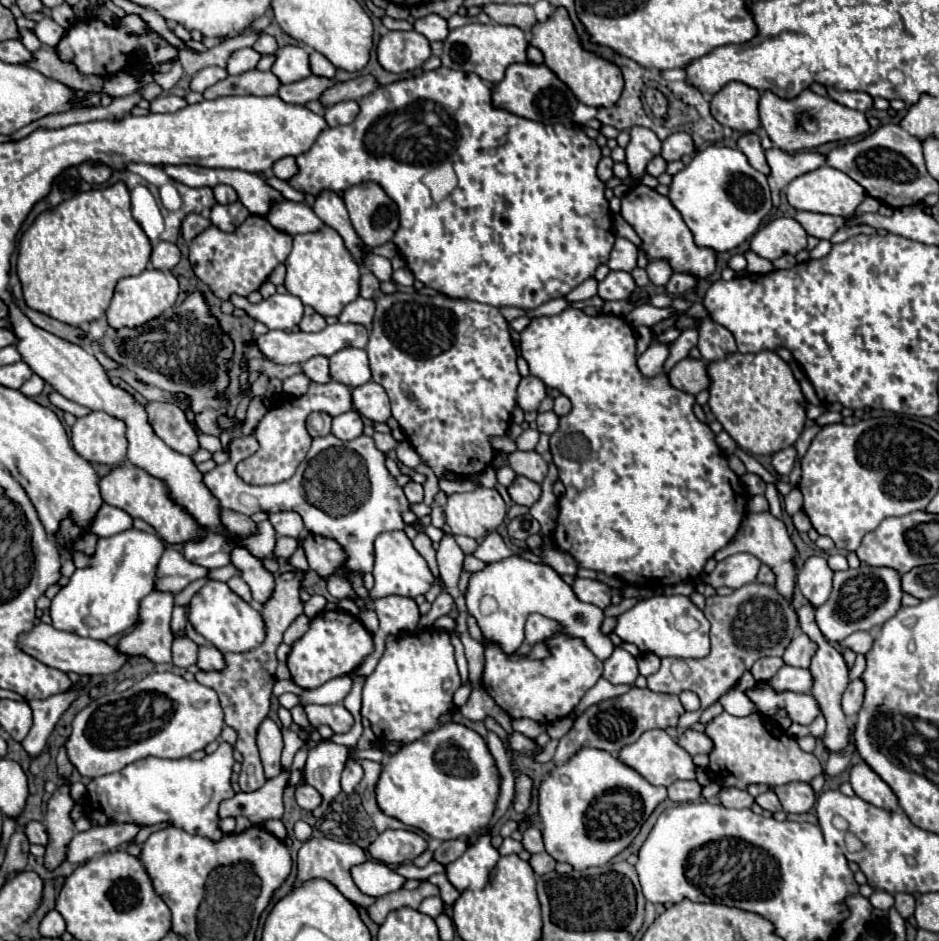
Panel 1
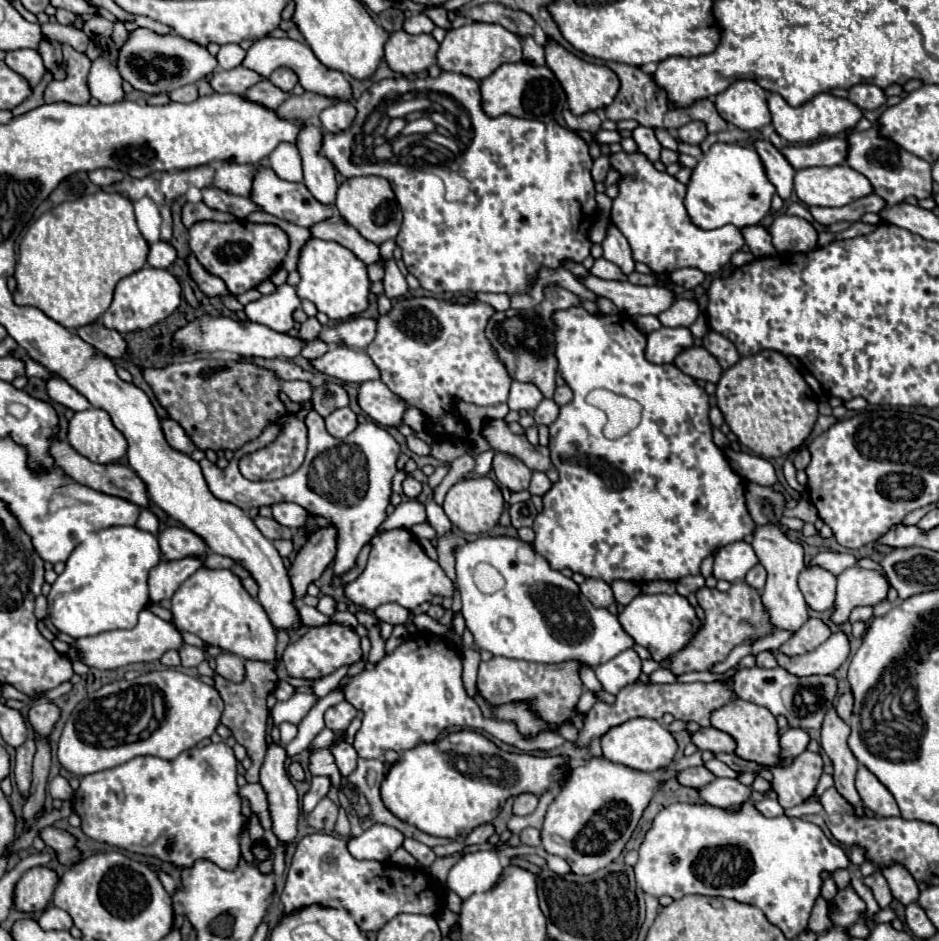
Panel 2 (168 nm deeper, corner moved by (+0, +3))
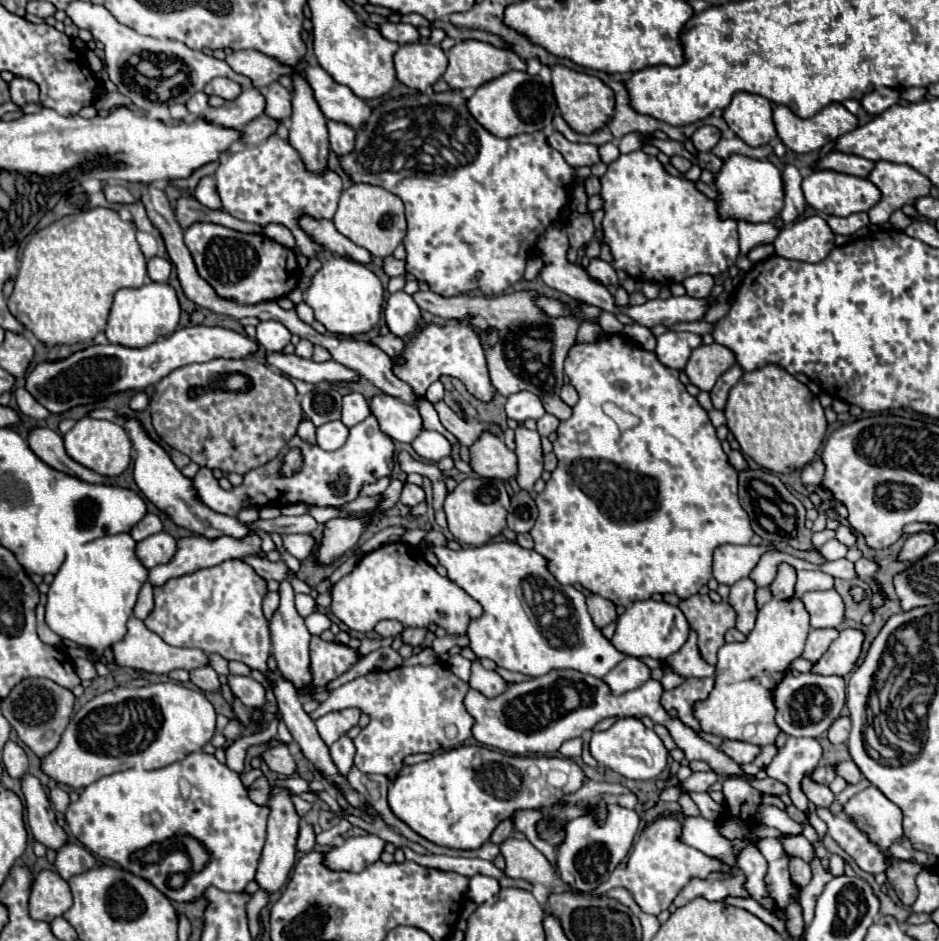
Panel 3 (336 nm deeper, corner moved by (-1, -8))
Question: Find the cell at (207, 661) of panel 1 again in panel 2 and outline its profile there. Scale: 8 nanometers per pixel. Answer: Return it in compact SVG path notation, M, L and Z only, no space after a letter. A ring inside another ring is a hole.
M221 653L217 657L215 671L217 671L217 675L221 675L233 683L241 683L245 679L245 663L241 657L237 657L233 653Z

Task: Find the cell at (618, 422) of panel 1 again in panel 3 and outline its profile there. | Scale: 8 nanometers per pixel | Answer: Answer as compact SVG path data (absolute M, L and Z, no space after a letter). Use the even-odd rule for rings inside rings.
M610 334L610 336L602 336L598 342L582 342L582 344L574 344L566 356L564 362L564 372L570 378L570 384L576 388L580 400L578 406L574 406L574 414L560 422L556 434L556 442L554 442L554 454L558 458L558 466L552 472L552 478L546 482L544 492L540 492L536 496L536 506L538 506L538 520L534 524L534 528L530 530L532 538L534 538L534 550L542 556L546 556L550 574L560 582L560 584L582 584L586 590L590 590L592 594L598 594L606 600L612 600L614 604L622 604L622 606L630 606L632 602L638 600L648 600L652 594L666 594L672 592L680 598L690 598L694 596L704 584L708 584L708 580L712 578L712 554L714 548L722 546L722 544L750 544L750 538L754 536L752 528L750 528L750 520L746 510L740 506L738 502L738 474L736 470L730 466L728 456L724 454L720 440L716 436L716 428L712 426L706 410L698 404L698 400L694 396L688 394L688 390L684 388L684 384L678 378L678 370L670 370L666 366L662 366L656 358L654 352L648 352L644 348L638 348L634 344L630 344L622 334ZM602 402L614 402L618 404L622 410L636 414L640 418L640 426L632 428L632 442L630 446L624 446L622 442L616 442L622 432L618 430L616 422L612 418L608 418L602 412ZM642 466L644 472L638 472L640 478L634 478L634 482L628 482L628 474L636 474L634 470Z

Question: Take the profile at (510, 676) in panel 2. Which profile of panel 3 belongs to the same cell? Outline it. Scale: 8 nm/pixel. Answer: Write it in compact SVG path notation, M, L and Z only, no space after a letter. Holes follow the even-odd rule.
M478 660L472 662L472 676L468 684L470 688L482 692L486 698L494 698L508 688L508 682L504 682L494 670L484 670Z

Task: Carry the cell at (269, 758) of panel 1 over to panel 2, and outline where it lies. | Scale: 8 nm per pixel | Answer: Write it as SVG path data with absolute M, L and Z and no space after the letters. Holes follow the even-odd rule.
M271 743L261 767L261 787L267 793L271 831L283 845L289 845L297 835L299 797L287 775L285 759L285 749Z

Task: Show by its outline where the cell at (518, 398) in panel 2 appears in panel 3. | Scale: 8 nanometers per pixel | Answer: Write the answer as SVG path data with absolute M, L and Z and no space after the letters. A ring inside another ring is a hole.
M516 392L506 402L506 414L508 418L514 418L518 424L522 424L528 418L542 418L546 414L542 402L532 392Z

